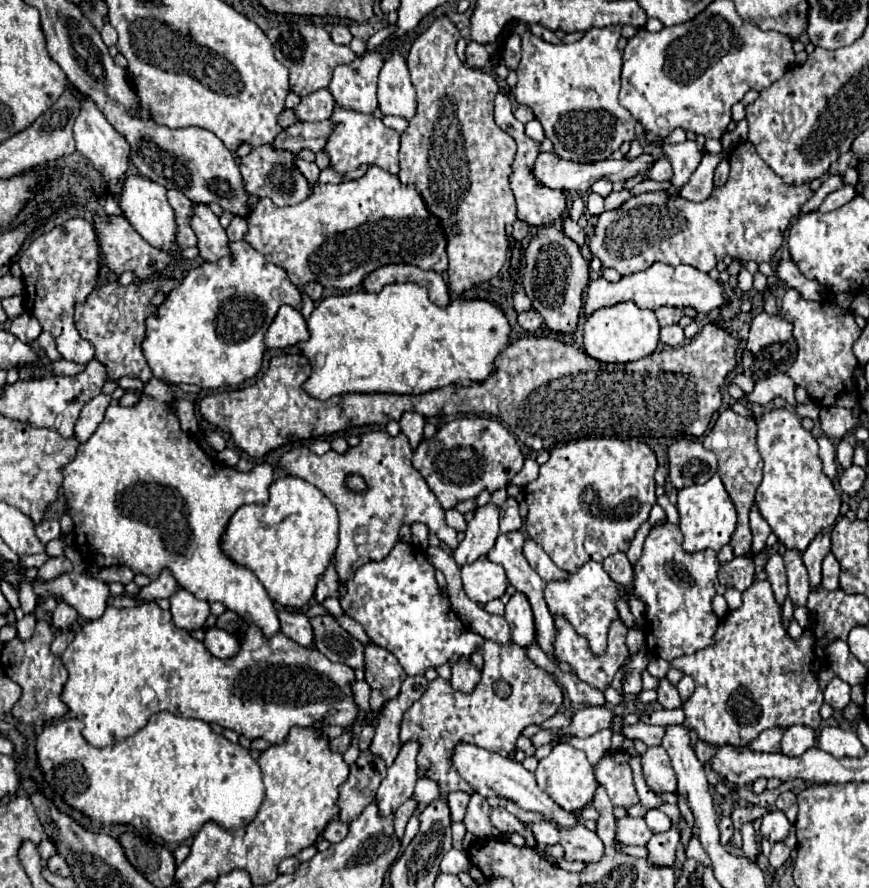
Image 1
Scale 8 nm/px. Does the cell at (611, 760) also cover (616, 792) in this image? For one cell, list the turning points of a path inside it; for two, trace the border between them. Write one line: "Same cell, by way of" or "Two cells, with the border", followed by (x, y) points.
Same cell, by way of (604, 778)

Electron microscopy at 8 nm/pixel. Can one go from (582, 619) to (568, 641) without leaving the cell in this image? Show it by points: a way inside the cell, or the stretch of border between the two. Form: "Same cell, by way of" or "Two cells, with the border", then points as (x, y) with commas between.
Two cells, with the border (555, 617), (563, 616), (568, 620), (572, 625), (573, 631), (576, 631), (577, 635), (583, 636), (588, 640), (593, 655)

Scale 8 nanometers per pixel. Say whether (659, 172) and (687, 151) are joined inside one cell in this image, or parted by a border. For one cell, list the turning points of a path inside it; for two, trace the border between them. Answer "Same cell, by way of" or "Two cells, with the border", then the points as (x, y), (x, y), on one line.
Two cells, with the border (661, 153), (663, 155), (666, 155), (666, 158), (668, 158), (673, 168), (673, 176), (669, 183)

